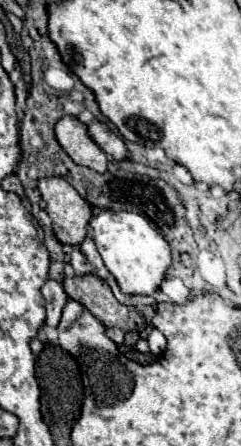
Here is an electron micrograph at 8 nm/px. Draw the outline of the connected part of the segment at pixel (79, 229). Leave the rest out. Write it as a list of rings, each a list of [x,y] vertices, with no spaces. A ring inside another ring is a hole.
[[[46,177],[38,181],[46,211],[52,217],[54,235],[60,243],[80,245],[88,235],[92,207],[80,193],[60,177]]]

